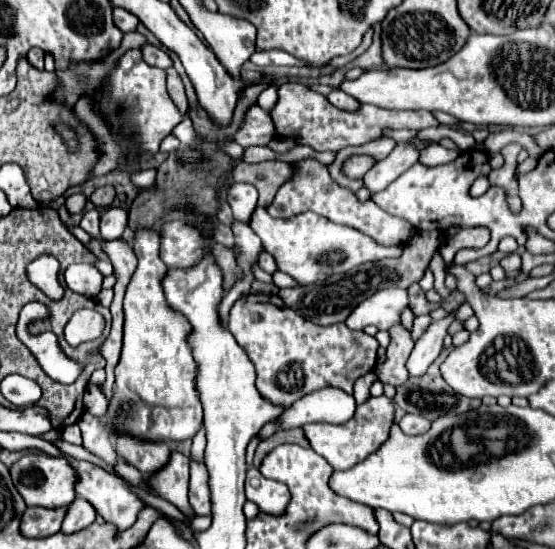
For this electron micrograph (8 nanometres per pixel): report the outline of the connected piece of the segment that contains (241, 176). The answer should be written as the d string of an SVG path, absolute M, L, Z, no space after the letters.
M265 160L257 164L249 162L239 162L235 168L235 182L249 182L259 190L259 208L267 208L279 186L285 184L285 180L291 180L293 166L283 162L283 160Z

